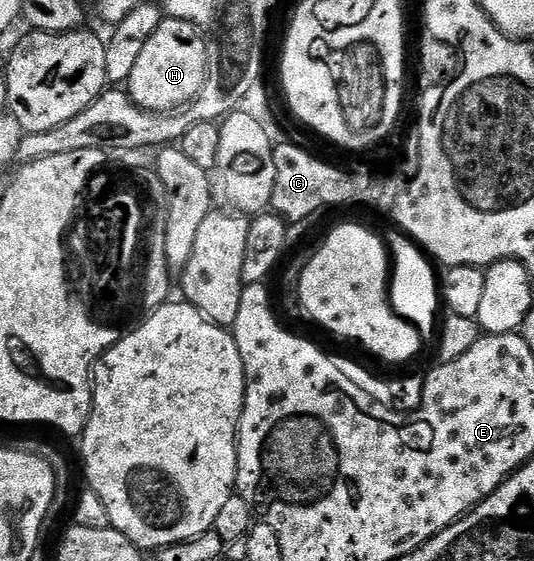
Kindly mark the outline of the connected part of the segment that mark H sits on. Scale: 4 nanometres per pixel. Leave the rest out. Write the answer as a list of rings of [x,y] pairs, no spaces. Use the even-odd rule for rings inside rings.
[[[162,18],[159,29],[151,33],[151,41],[143,45],[135,69],[127,84],[129,96],[145,110],[170,111],[181,107],[201,92],[205,70],[209,68],[207,39],[202,28],[182,19]]]

